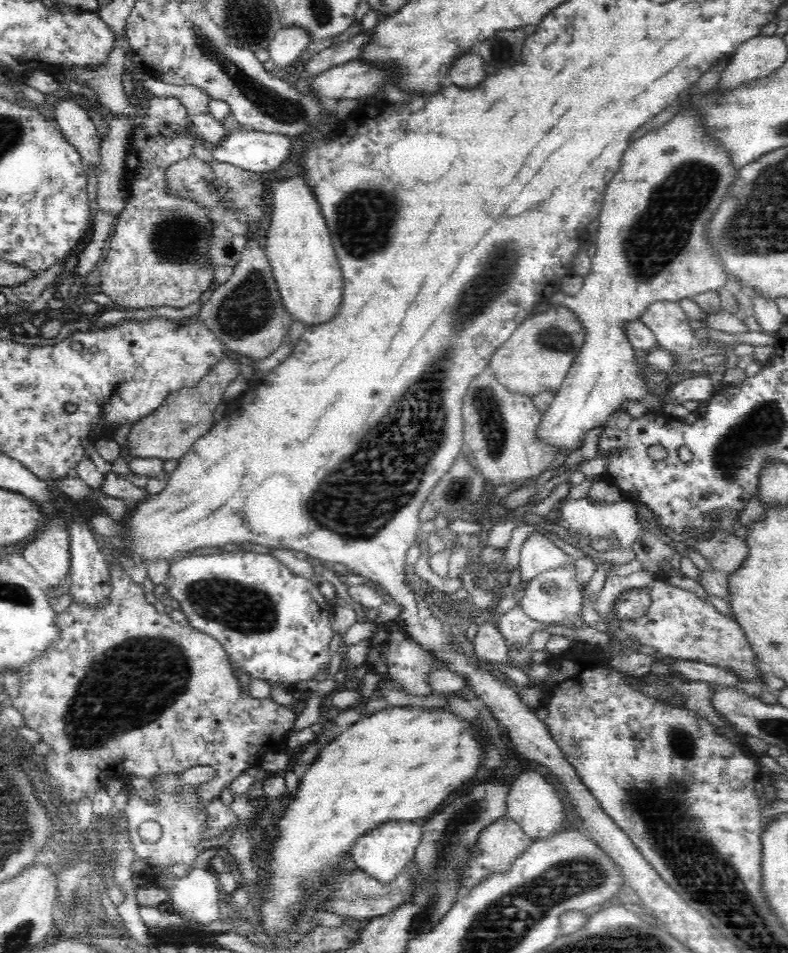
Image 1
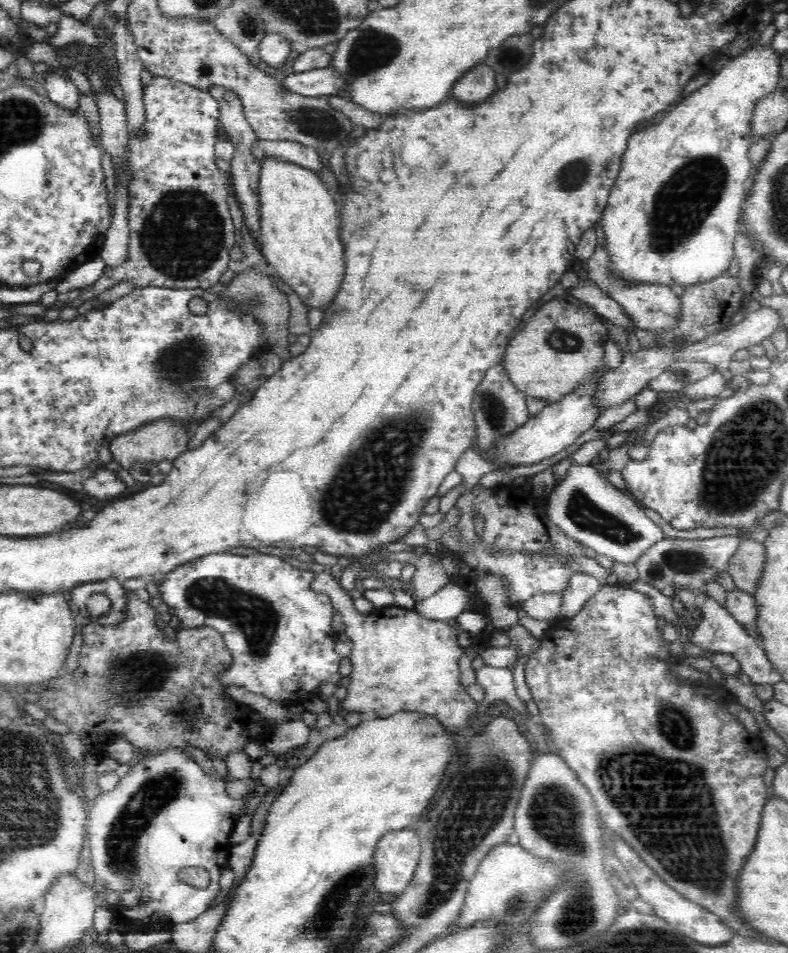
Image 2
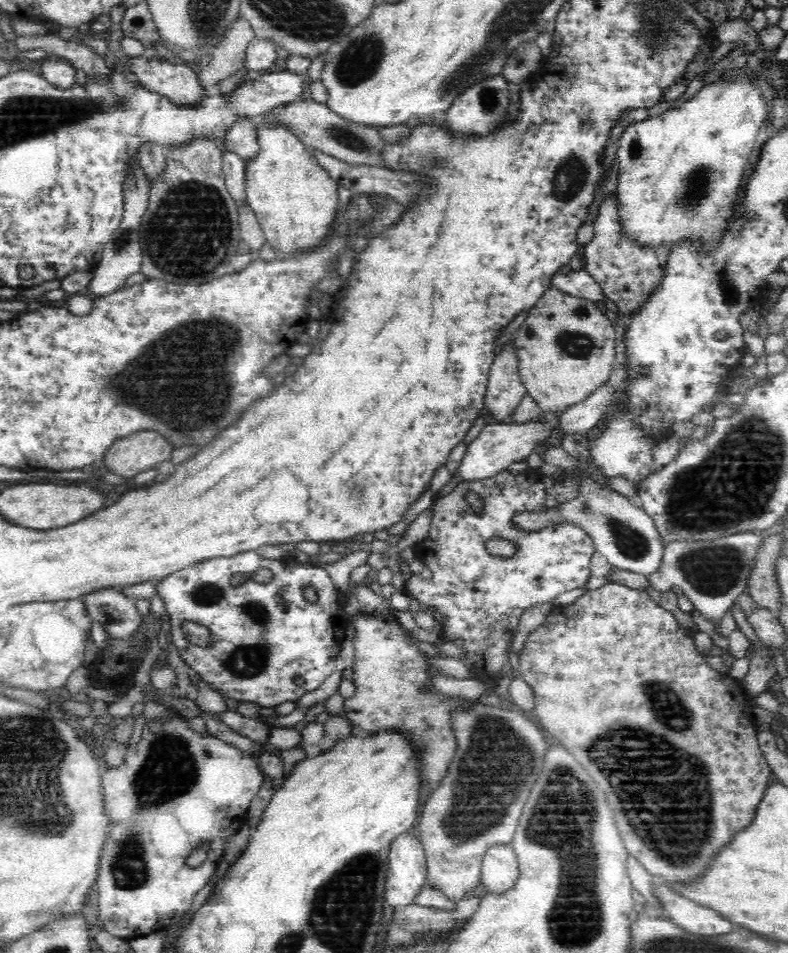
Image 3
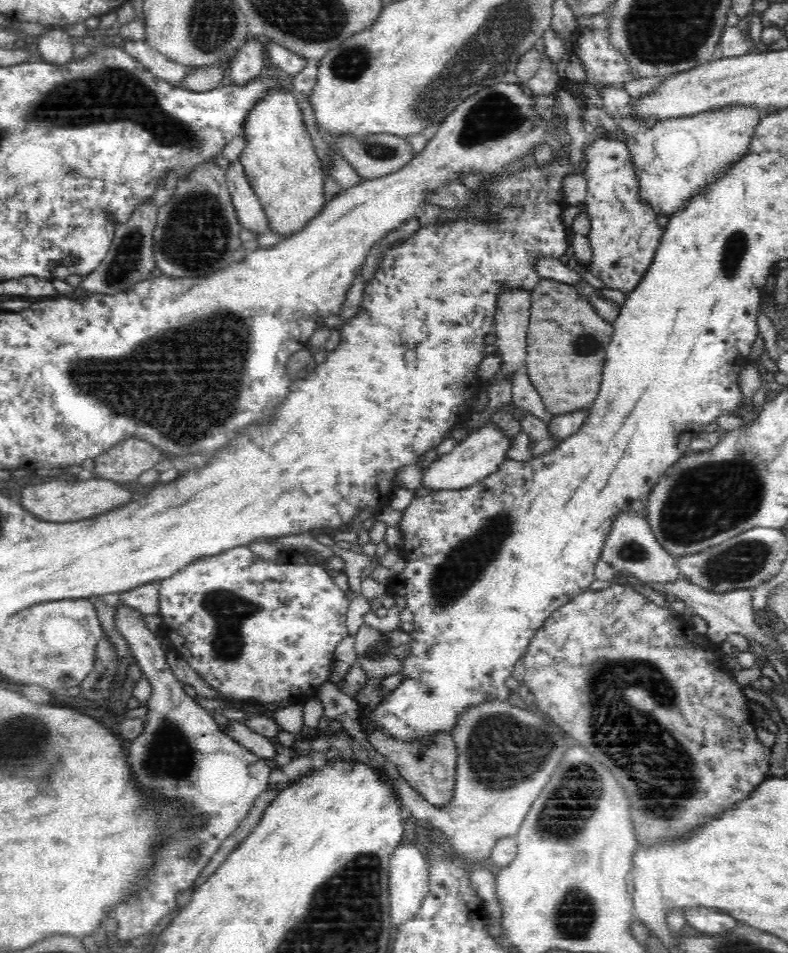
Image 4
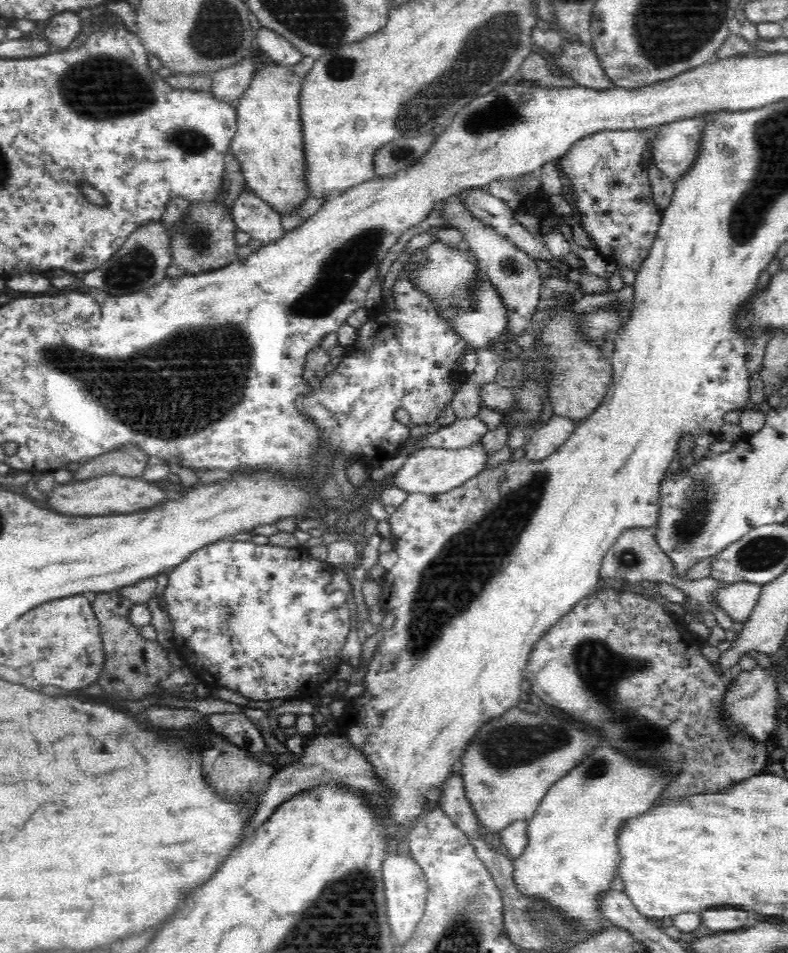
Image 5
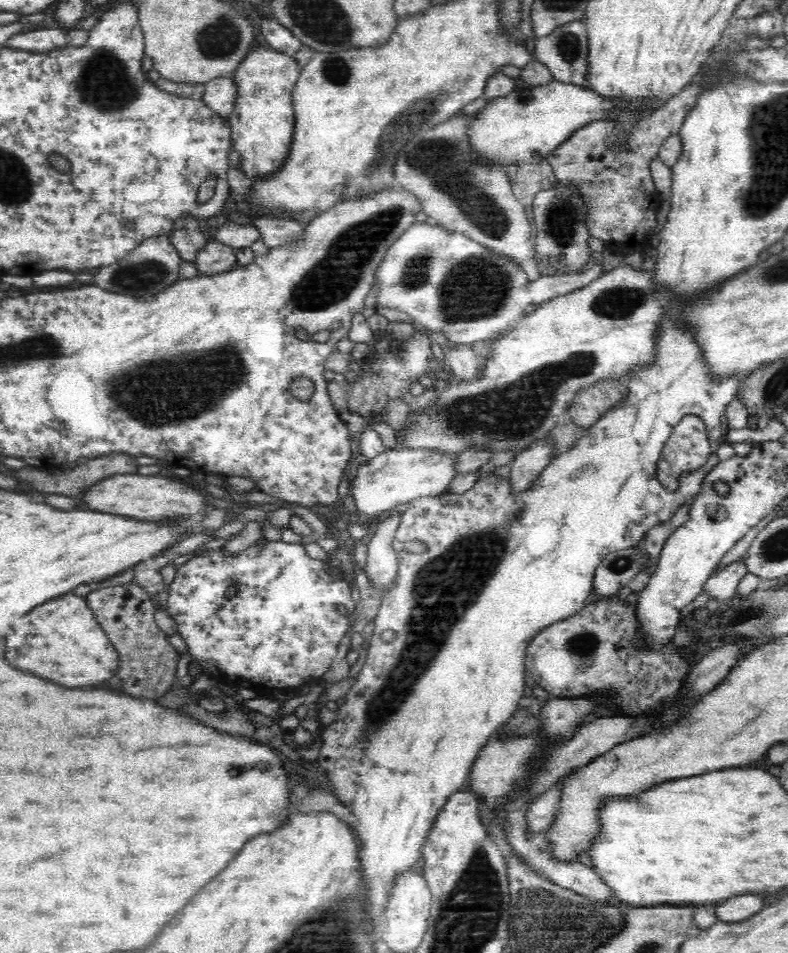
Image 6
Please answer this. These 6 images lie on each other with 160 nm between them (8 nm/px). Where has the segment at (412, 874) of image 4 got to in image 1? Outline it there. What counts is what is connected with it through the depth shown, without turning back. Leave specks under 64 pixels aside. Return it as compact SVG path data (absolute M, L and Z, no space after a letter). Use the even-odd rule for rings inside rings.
M390 818L374 828L368 828L352 842L349 862L364 870L380 880L392 880L411 858L415 856L415 848L418 846L422 836L422 823L419 820L396 820Z

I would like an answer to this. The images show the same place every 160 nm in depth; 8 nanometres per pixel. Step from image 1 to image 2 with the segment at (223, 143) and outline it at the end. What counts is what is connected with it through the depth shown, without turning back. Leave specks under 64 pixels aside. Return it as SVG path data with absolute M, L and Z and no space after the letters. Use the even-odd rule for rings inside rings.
M260 139L256 146L252 148L252 153L260 162L266 155L270 155L270 157L276 157L280 161L288 161L317 173L318 170L324 168L322 156L317 149L292 140L268 141Z

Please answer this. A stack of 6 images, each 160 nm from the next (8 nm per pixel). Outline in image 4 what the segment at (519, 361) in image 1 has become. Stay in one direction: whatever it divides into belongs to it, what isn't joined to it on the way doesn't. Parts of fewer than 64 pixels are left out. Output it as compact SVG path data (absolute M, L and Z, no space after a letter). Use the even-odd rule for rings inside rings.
M540 278L532 292L532 318L528 321L528 378L548 412L553 415L589 409L601 386L601 374L605 362L608 342L614 330L610 321L602 317L590 300L582 296L572 285L556 280Z

